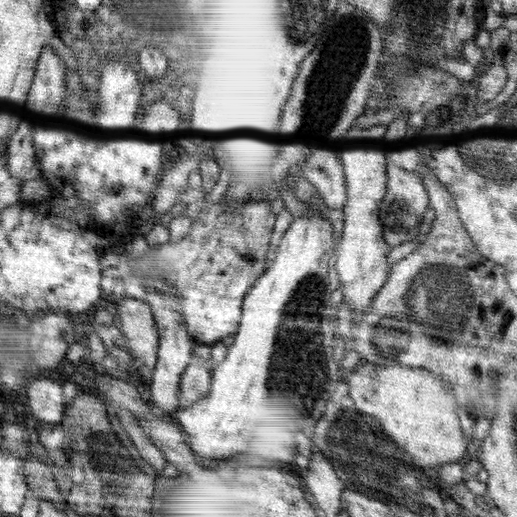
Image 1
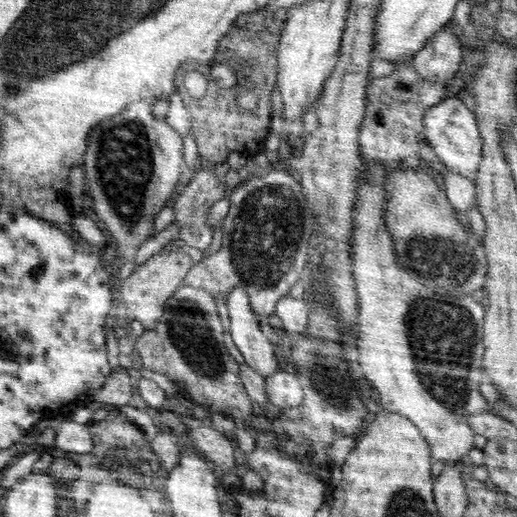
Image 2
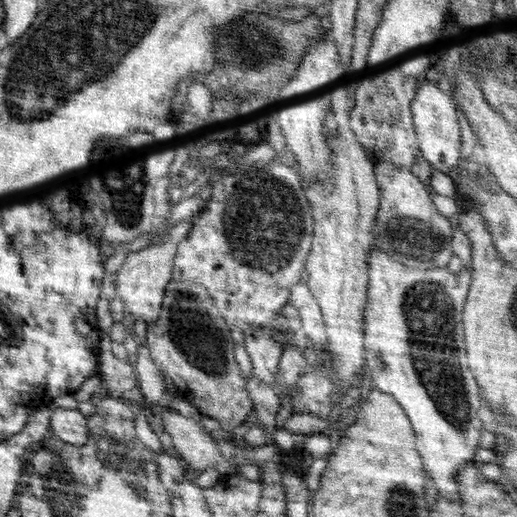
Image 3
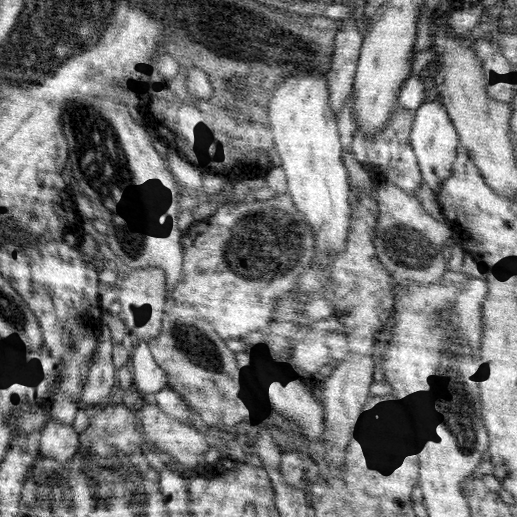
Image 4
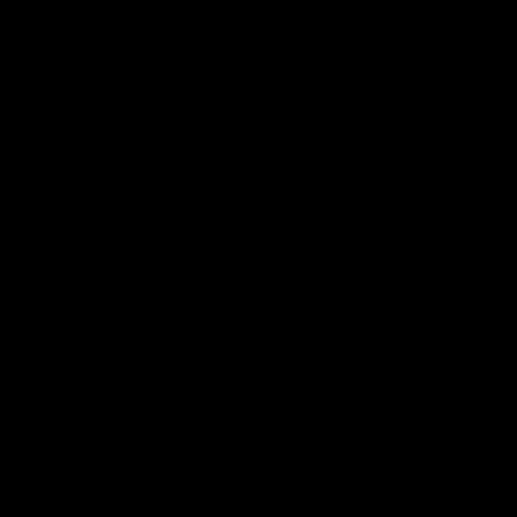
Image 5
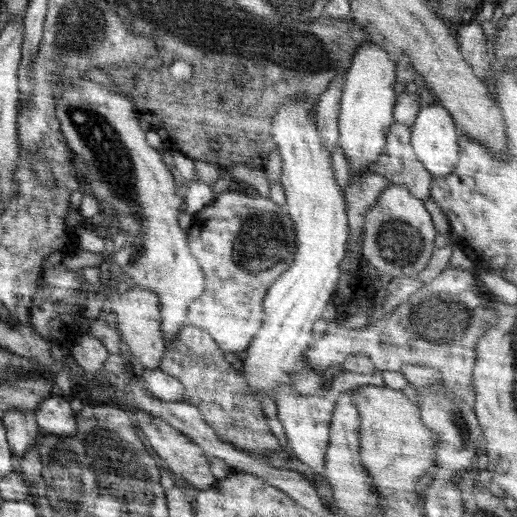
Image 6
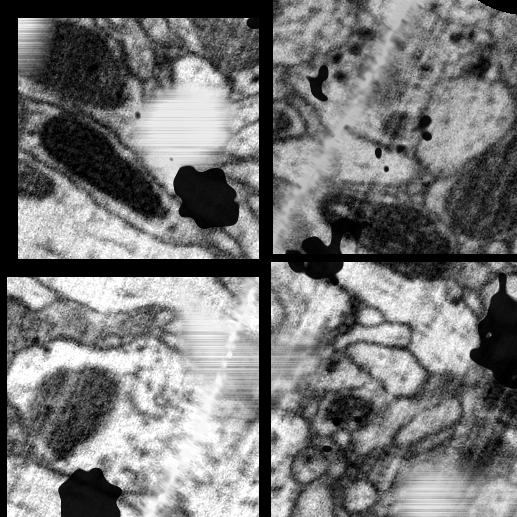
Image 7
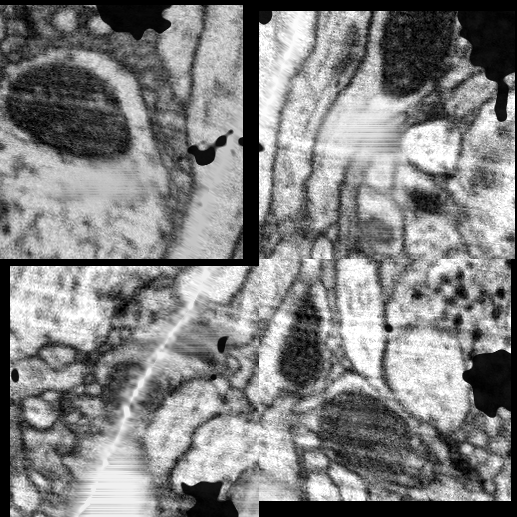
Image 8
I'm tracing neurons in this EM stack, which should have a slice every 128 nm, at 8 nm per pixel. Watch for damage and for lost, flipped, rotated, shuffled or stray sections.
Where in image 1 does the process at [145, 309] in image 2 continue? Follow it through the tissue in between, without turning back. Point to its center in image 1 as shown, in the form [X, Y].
[136, 321]

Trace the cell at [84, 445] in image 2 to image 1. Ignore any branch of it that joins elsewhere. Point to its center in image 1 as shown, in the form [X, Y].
[46, 400]

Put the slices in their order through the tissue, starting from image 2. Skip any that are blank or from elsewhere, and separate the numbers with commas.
2, 3, 4, 6, 1, 7, 8

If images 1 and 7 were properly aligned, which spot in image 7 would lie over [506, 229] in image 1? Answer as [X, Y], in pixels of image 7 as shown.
[322, 22]

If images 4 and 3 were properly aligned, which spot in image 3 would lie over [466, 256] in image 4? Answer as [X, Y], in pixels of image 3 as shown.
[463, 246]

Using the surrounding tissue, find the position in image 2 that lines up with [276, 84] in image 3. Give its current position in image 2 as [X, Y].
[264, 65]

